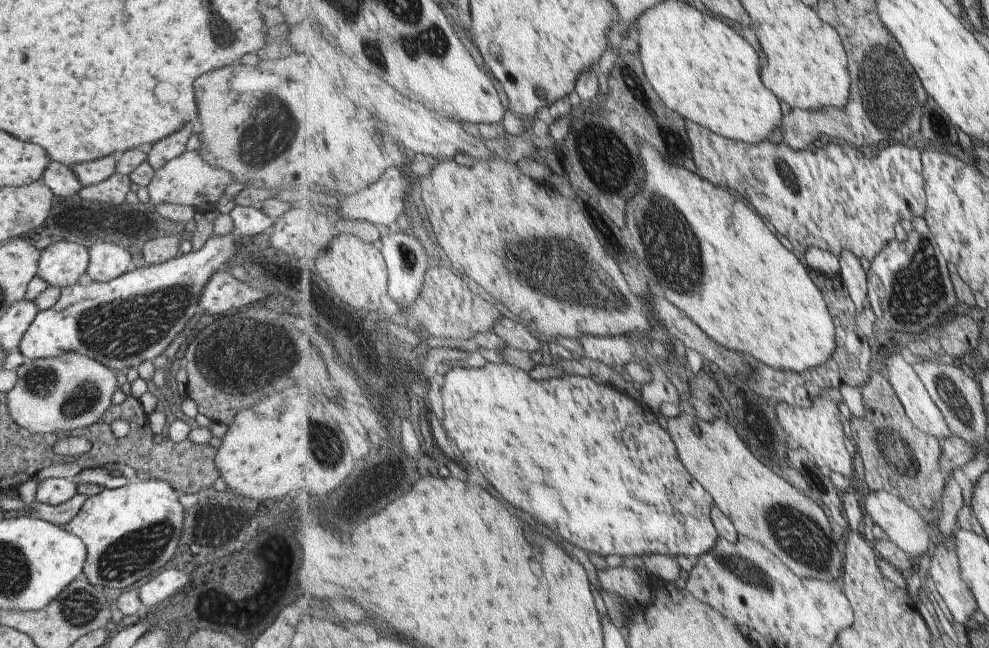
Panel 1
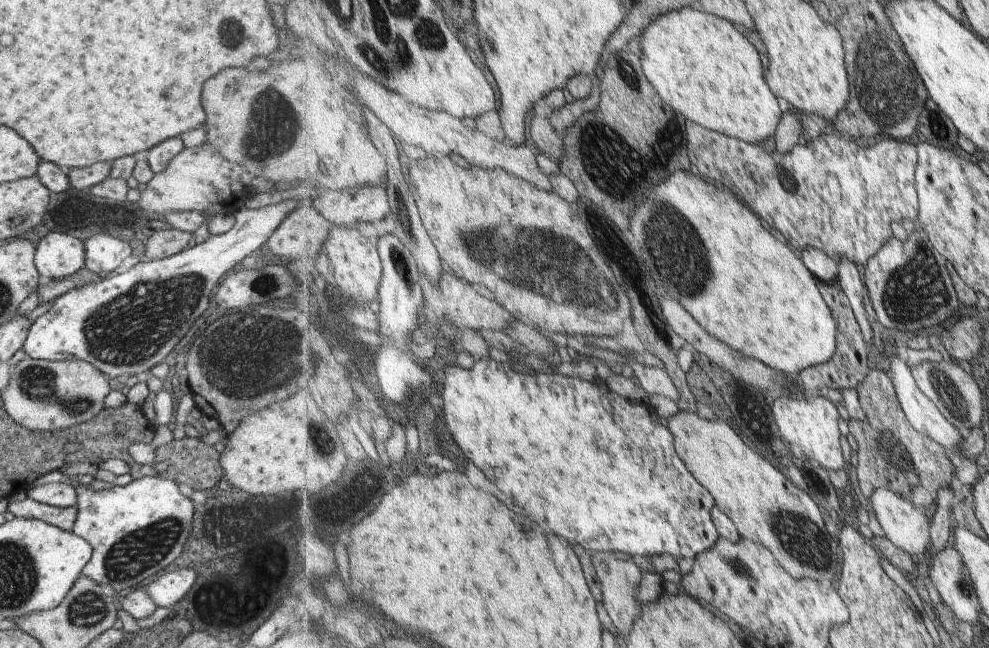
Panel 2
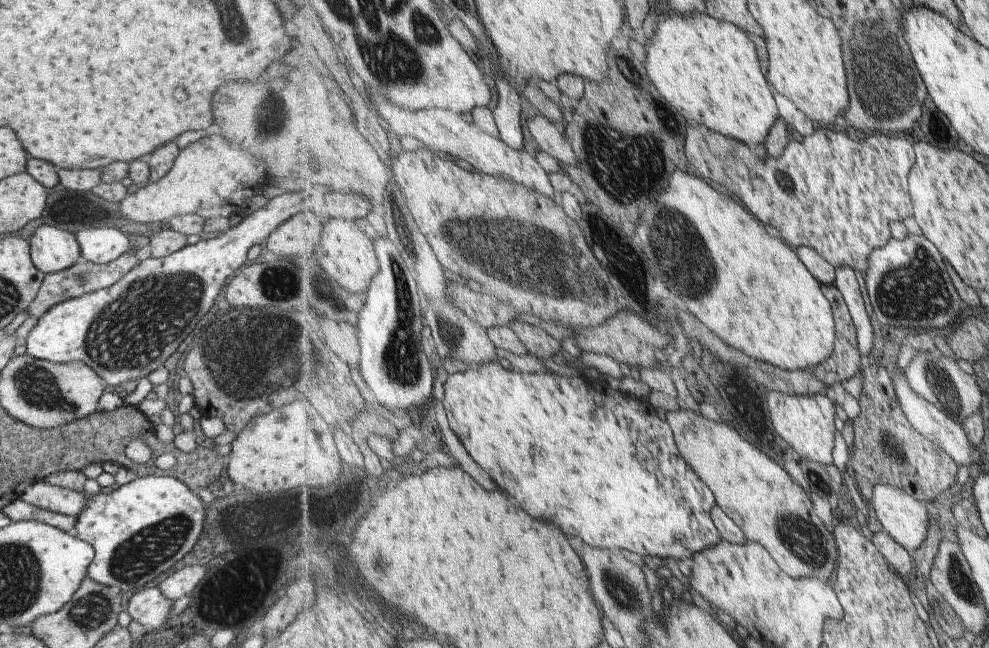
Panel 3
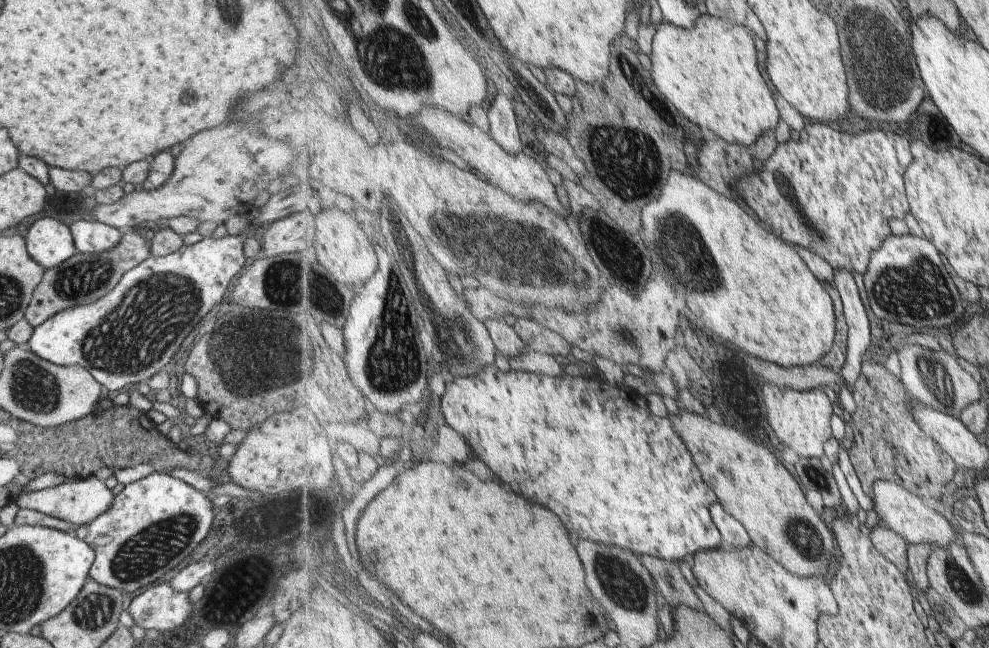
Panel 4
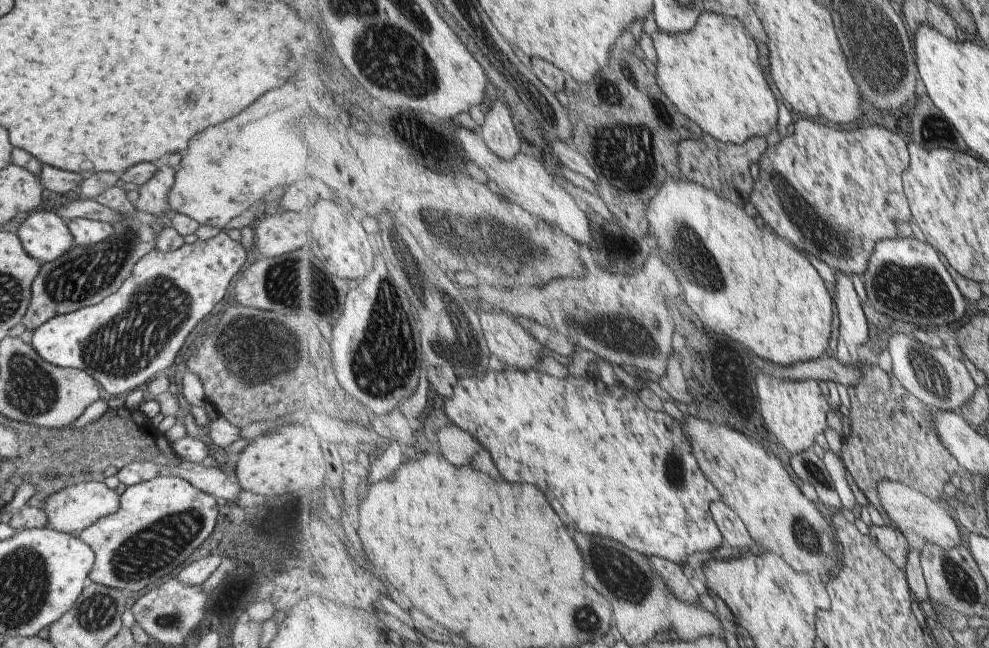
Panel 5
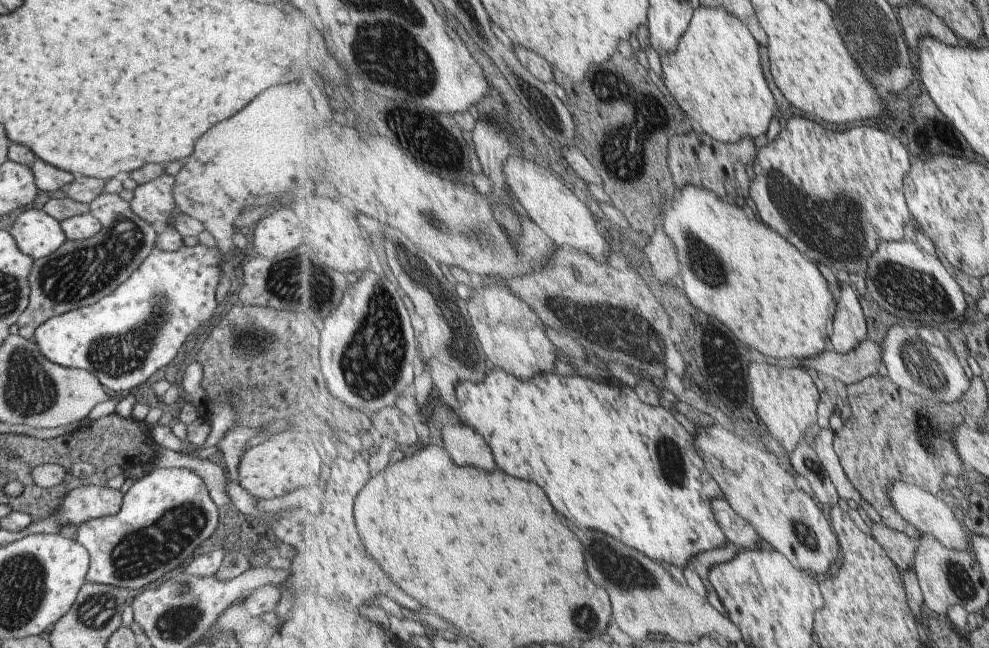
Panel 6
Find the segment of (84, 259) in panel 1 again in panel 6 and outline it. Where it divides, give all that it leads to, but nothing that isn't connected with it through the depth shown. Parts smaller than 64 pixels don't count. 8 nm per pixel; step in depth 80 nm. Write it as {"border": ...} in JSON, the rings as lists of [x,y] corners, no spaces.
{"border":[[[43,209],[23,210],[9,233],[17,248],[33,260],[49,256],[67,240],[59,221]]]}

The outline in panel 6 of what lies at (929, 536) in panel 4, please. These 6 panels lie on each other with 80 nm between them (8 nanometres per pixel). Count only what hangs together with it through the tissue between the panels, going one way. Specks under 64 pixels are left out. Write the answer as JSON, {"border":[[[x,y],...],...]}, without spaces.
{"border":[[[895,480],[888,490],[888,498],[896,512],[905,521],[910,522],[912,526],[922,530],[923,534],[933,535],[948,549],[965,551],[967,544],[965,530],[959,524],[957,513],[954,511],[954,508],[949,508],[937,495],[927,492],[916,484]]]}

